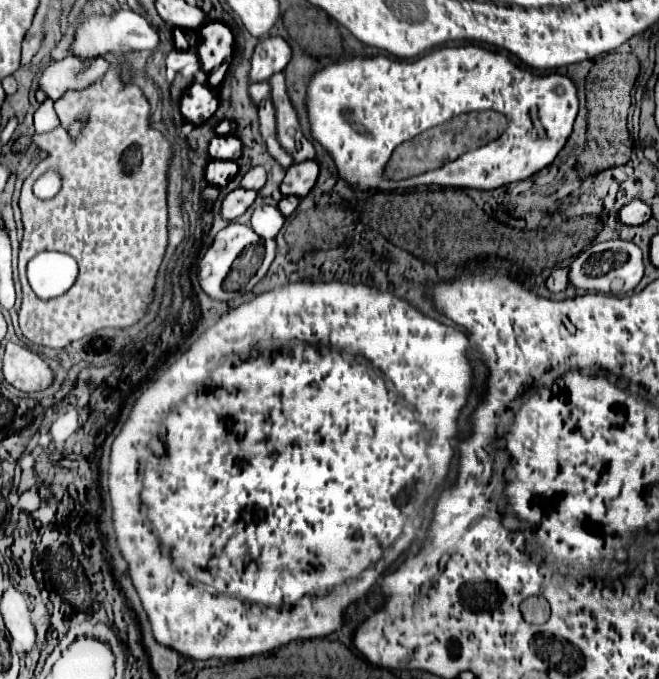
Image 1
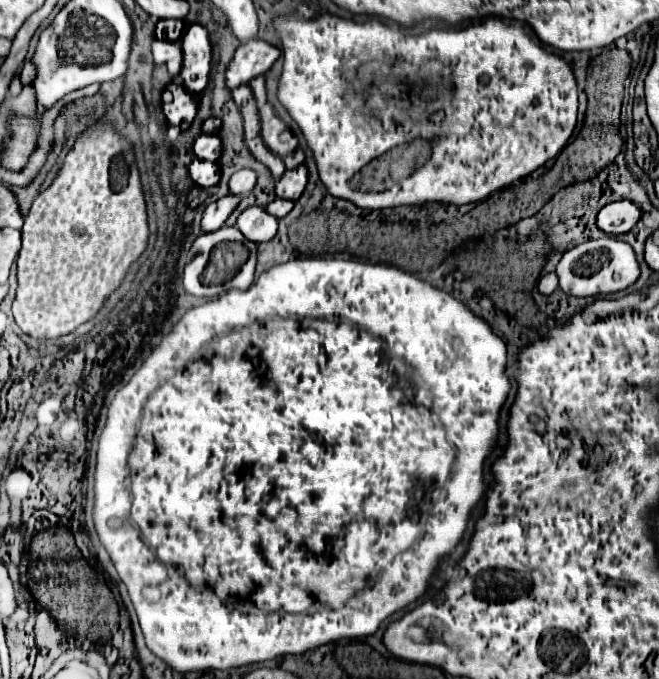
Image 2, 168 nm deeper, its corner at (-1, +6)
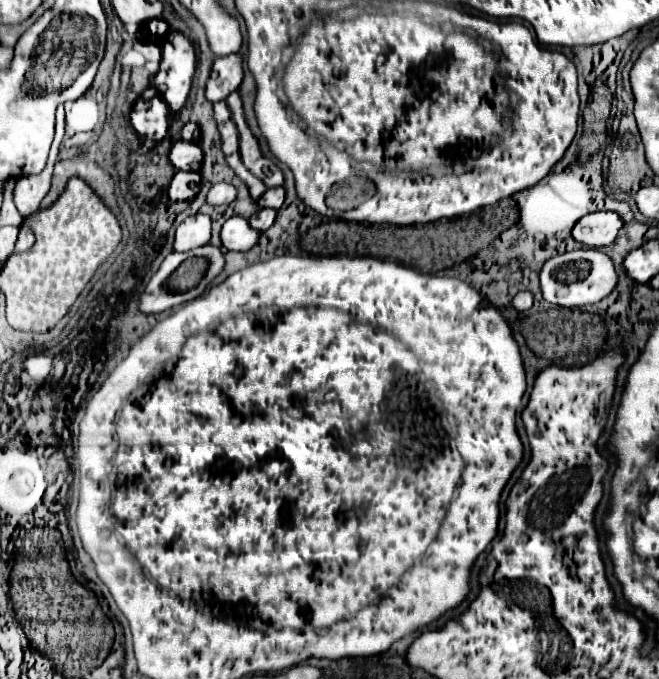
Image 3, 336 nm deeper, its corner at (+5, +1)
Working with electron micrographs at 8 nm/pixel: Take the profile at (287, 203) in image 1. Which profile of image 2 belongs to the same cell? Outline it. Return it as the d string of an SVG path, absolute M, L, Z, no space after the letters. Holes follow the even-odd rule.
M274 199L270 205L266 205L266 211L270 215L274 215L276 219L282 219L284 215L288 215L292 211L294 203L292 201L286 201L286 199Z

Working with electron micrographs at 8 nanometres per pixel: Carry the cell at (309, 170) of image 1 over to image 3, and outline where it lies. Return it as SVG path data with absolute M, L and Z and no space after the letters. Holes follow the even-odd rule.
M282 186L278 188L268 188L264 196L260 196L260 206L262 208L274 208L274 210L280 210L280 206L284 204L284 198L286 198L286 190Z

